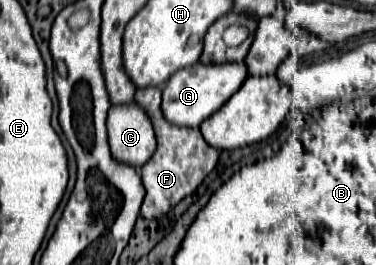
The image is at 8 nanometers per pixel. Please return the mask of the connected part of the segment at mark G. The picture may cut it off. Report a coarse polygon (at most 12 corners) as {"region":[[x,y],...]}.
{"region":[[194,63],[162,91],[164,119],[200,123],[248,77],[244,63]]}

